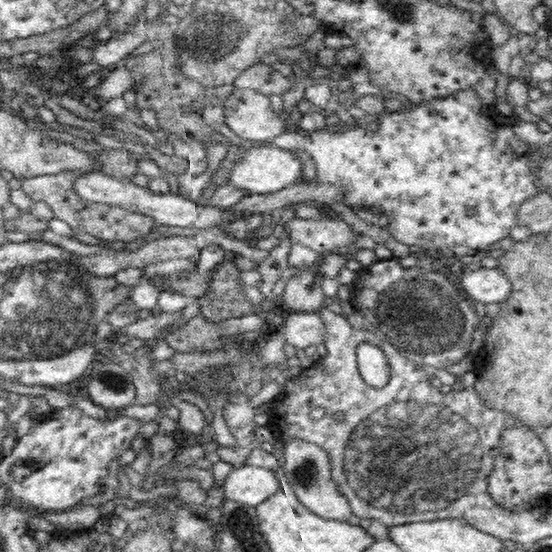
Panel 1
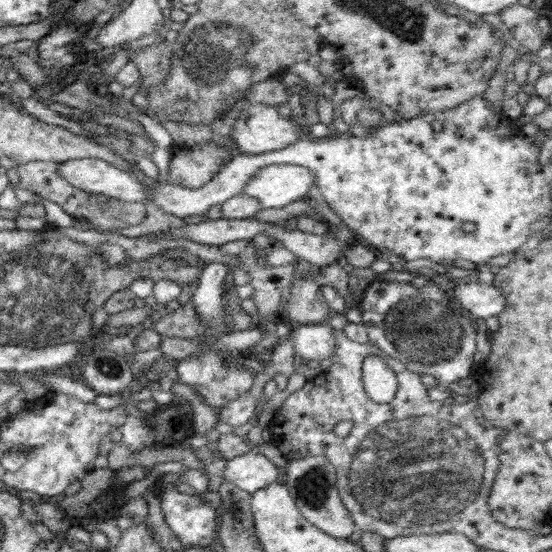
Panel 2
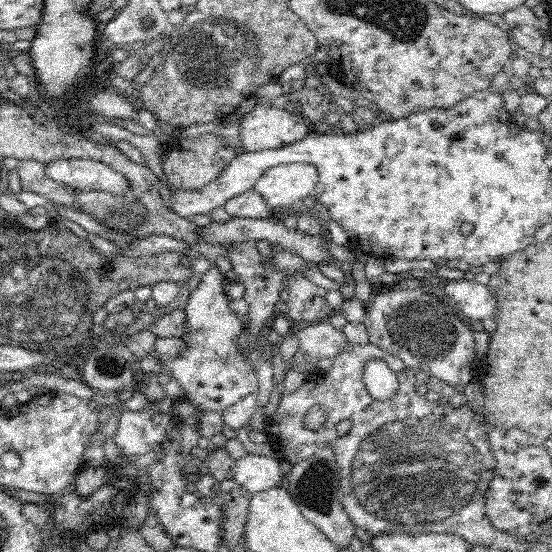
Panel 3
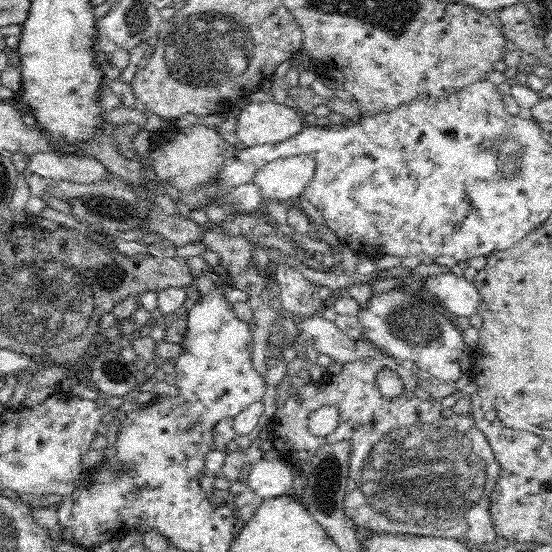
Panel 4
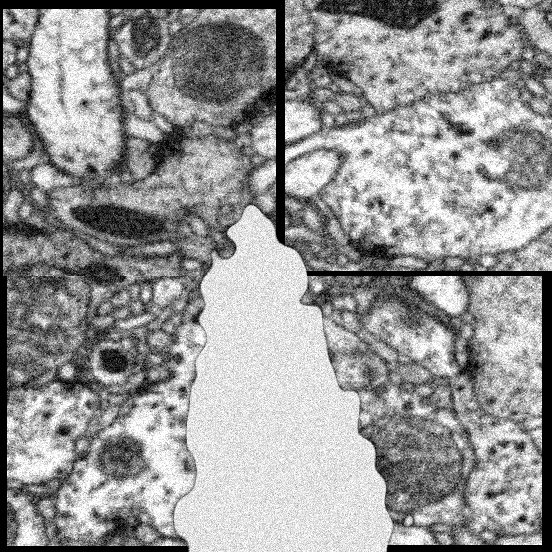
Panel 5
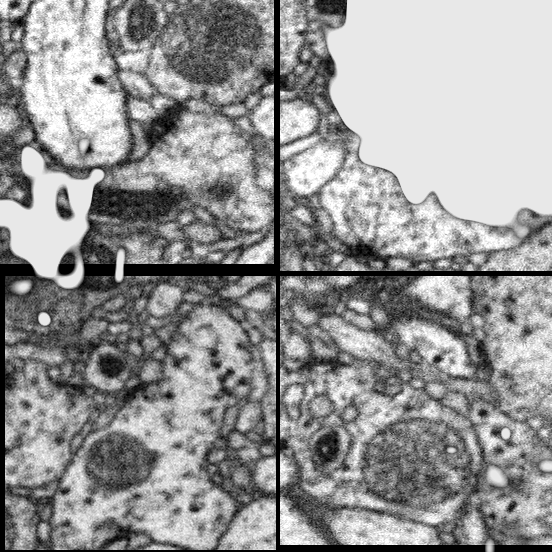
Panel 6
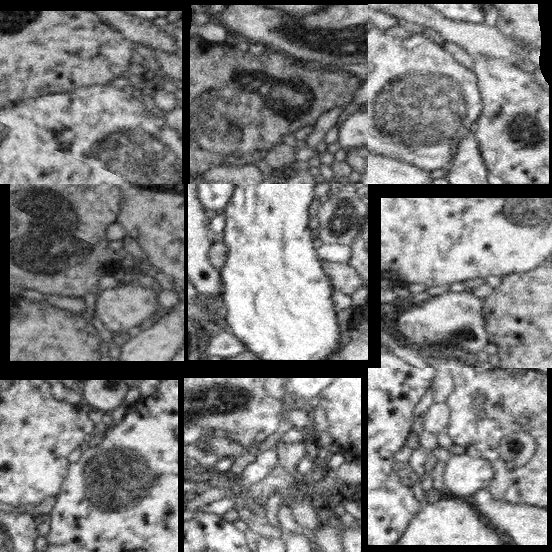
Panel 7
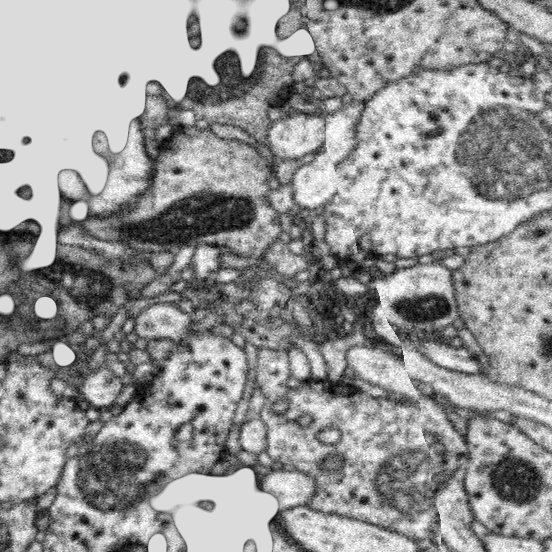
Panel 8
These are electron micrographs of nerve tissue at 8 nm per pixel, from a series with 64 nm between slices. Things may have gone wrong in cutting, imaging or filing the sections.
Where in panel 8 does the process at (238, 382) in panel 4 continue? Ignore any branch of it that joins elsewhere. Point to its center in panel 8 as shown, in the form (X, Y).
(135, 484)

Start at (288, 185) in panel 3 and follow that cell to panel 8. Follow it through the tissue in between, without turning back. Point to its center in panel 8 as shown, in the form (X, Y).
(332, 141)

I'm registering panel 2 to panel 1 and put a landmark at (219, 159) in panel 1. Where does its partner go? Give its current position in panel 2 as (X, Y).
(223, 173)

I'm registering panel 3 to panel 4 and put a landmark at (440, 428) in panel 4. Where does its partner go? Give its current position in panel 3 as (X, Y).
(432, 424)

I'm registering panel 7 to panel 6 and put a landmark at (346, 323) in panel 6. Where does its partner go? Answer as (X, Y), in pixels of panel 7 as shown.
(345, 528)

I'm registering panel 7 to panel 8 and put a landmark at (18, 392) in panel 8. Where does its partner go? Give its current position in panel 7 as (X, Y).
(19, 396)

